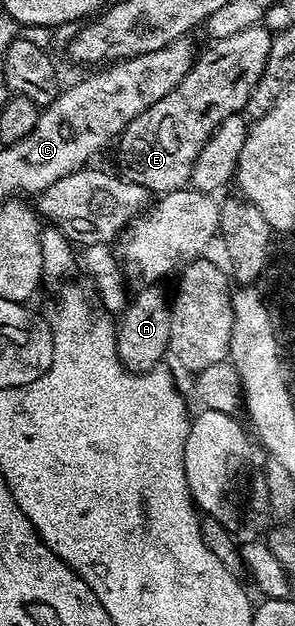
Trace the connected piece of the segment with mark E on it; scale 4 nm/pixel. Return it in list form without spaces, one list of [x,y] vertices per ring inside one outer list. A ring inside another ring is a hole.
[[[256,25],[249,29],[241,29],[241,33],[233,33],[231,37],[225,37],[224,39],[216,39],[210,45],[211,48],[207,52],[200,54],[196,58],[195,63],[188,71],[188,75],[184,77],[180,84],[177,85],[172,92],[166,93],[165,97],[157,101],[155,105],[150,105],[149,109],[145,109],[140,116],[134,117],[129,121],[126,128],[124,128],[121,135],[118,136],[117,143],[123,152],[119,155],[119,167],[122,178],[127,179],[130,183],[136,183],[141,185],[148,193],[166,193],[169,191],[177,191],[186,188],[191,181],[191,174],[193,173],[193,165],[197,161],[197,157],[201,153],[201,149],[207,146],[207,142],[210,141],[211,135],[221,125],[221,121],[225,121],[225,117],[230,115],[238,115],[246,108],[249,97],[253,93],[253,89],[257,85],[257,81],[261,77],[261,73],[265,69],[265,61],[269,57],[269,49],[271,48],[271,40],[273,38],[272,32],[266,31],[266,26]]]

